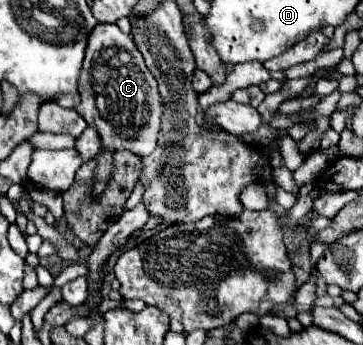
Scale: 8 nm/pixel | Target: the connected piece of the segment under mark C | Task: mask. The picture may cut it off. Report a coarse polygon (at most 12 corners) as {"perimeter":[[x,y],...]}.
{"perimeter":[[117,24],[89,34],[75,110],[103,150],[155,150],[157,80]]}

